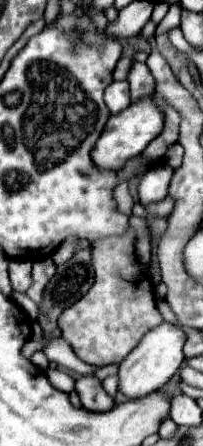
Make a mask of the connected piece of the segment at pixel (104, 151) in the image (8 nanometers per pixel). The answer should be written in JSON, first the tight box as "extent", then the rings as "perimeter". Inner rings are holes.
{"extent":[90,97,162,171],"perimeter":[[[154,97],[140,99],[138,103],[130,105],[122,113],[110,115],[106,129],[98,137],[94,149],[90,151],[92,163],[106,171],[120,171],[132,157],[140,155],[146,149],[146,145],[158,135],[160,129],[162,129],[162,111],[158,111],[158,107],[154,107]]]}

